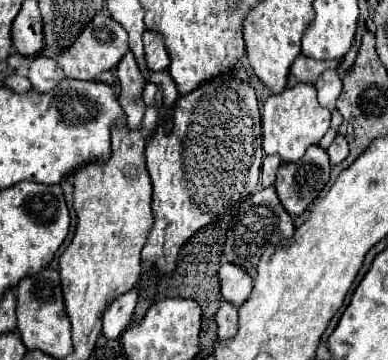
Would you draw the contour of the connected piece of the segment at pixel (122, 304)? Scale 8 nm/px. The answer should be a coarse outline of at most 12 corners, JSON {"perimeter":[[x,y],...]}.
{"perimeter":[[137,292],[117,298],[103,314],[103,336],[117,340],[131,322]]}

